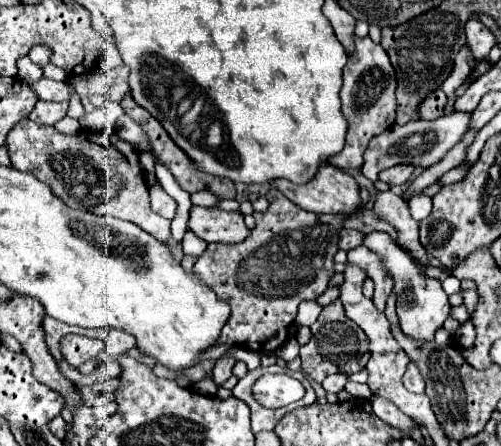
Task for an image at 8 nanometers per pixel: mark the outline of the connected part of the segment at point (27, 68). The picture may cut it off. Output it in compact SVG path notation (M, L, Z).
M27 55L25 57L19 57L19 63L17 63L17 69L19 69L19 79L23 79L25 83L31 83L31 81L39 81L39 77L43 75L41 73L41 67L37 67Z

